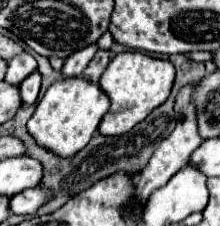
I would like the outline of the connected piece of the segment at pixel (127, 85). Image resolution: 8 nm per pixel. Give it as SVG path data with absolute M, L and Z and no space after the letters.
M126 50L118 52L108 68L104 70L100 78L100 88L110 96L110 110L104 114L100 122L100 134L104 136L120 136L128 130L132 130L138 122L142 122L154 108L164 104L170 96L170 90L174 86L176 68L170 60L154 58L142 50Z

